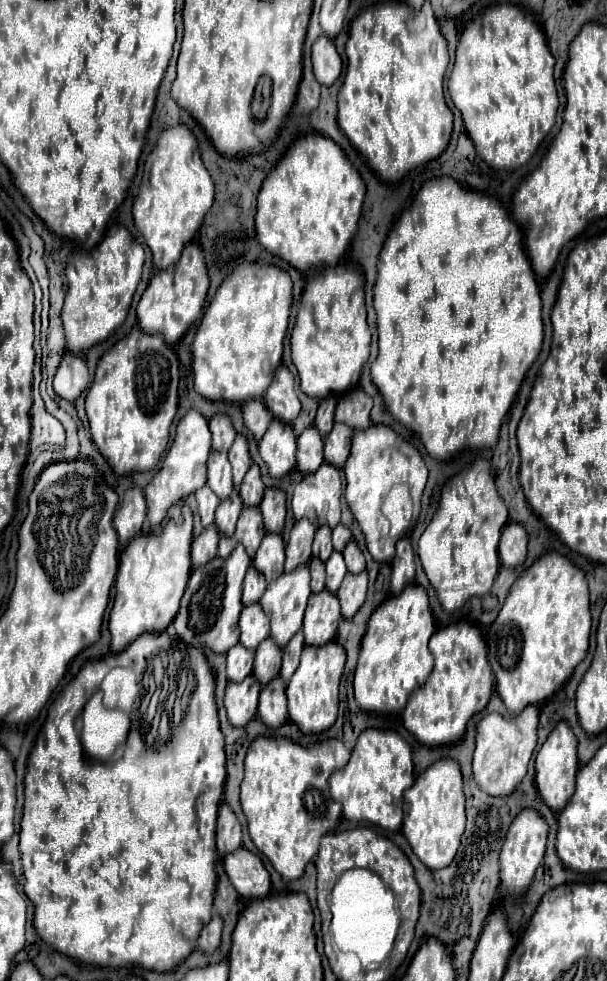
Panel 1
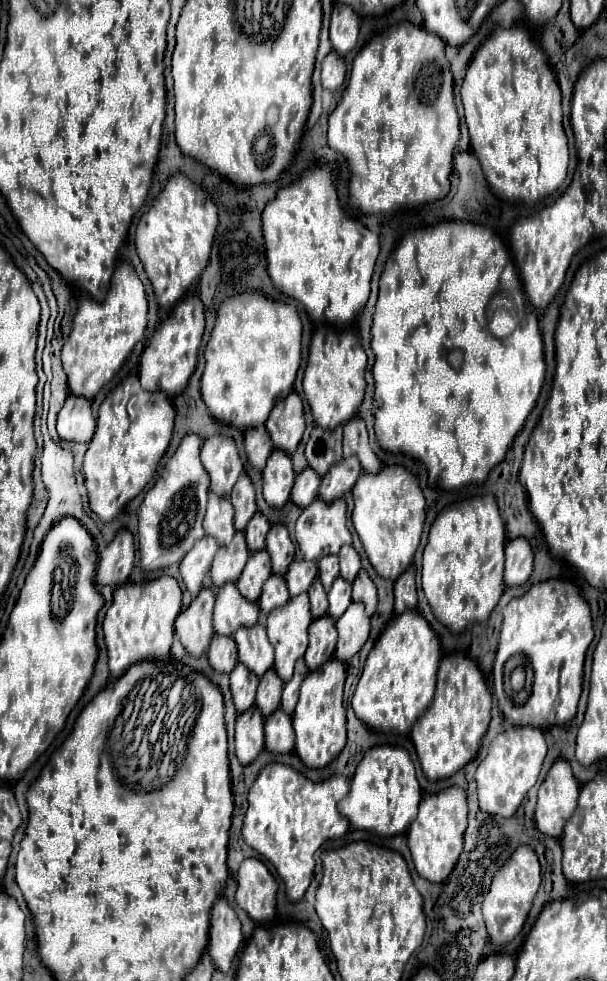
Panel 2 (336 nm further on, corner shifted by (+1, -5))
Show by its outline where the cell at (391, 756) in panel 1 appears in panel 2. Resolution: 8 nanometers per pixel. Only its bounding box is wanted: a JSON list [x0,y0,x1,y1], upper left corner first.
[338,745,420,837]

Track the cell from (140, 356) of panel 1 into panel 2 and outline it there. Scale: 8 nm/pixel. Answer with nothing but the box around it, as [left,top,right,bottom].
[84,373,174,521]

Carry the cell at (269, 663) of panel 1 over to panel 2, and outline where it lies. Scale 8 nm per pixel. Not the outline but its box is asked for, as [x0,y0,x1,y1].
[256,669,284,717]

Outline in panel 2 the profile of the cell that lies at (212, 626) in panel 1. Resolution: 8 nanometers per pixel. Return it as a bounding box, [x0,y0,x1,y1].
[208,635,238,673]

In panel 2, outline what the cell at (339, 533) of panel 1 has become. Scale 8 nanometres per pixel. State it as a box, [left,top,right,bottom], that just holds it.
[338,545,360,581]

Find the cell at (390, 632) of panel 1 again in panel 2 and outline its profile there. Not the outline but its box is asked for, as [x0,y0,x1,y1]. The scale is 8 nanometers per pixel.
[352,611,441,733]

